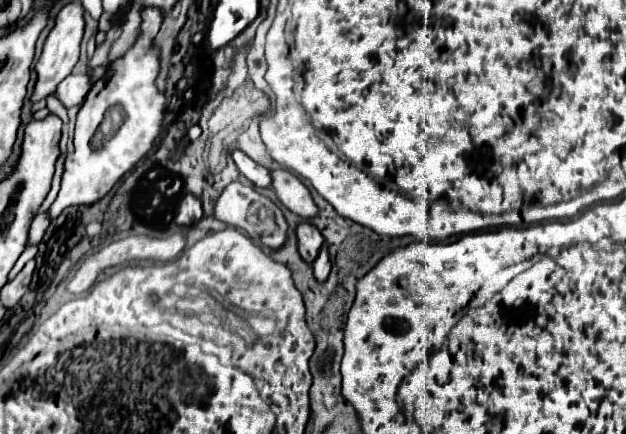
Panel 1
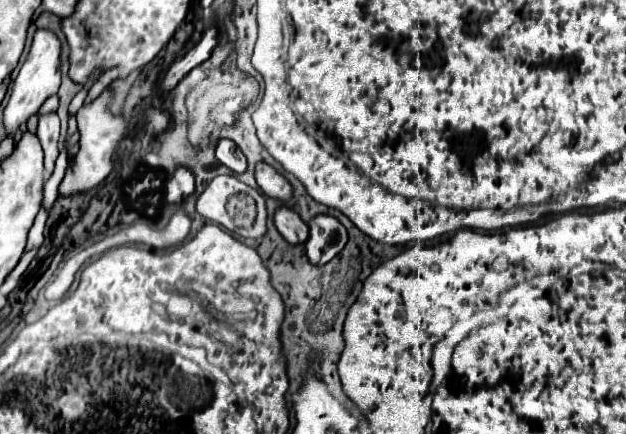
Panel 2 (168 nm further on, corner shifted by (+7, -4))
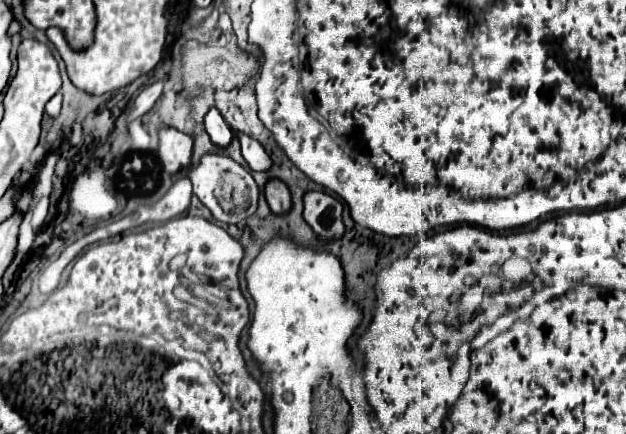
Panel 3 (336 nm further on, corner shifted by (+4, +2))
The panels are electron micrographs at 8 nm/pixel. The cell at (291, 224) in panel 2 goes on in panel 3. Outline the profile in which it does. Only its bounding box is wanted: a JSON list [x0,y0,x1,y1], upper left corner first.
[263,179,291,213]

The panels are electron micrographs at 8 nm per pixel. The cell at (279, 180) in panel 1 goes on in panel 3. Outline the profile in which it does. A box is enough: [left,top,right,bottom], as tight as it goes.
[233,131,271,171]

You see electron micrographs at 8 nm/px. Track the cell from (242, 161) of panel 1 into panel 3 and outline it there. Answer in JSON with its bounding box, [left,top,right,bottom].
[203,107,233,147]

